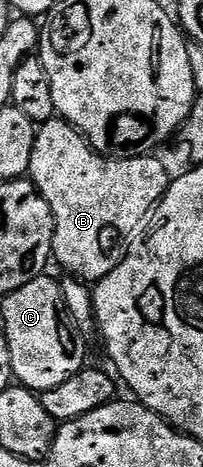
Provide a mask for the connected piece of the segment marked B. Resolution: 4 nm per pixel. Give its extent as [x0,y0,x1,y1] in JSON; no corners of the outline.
[28,117,171,281]

